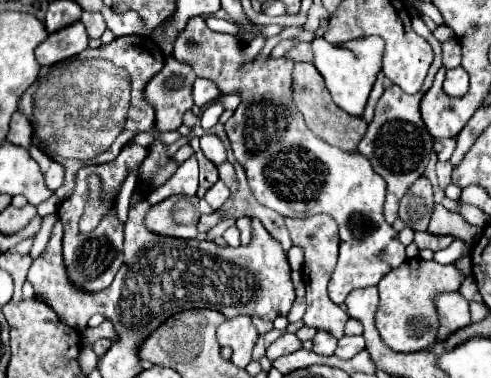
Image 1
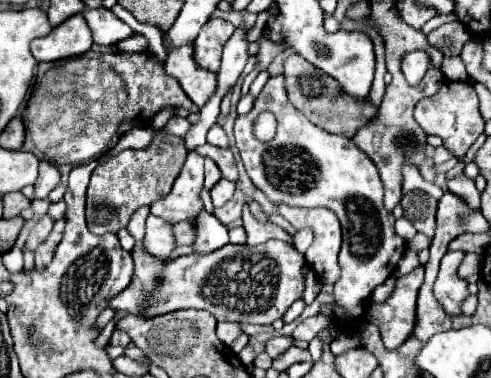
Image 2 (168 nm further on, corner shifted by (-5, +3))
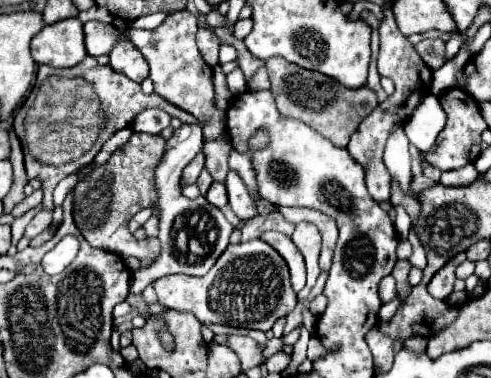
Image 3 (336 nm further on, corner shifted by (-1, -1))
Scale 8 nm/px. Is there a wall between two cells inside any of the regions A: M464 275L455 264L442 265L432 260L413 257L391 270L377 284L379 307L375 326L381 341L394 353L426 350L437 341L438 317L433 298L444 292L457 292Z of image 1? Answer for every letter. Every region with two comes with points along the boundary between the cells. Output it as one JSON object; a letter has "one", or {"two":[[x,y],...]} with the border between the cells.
{"A":"one"}

